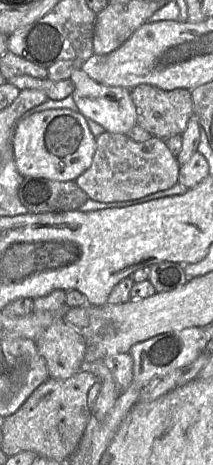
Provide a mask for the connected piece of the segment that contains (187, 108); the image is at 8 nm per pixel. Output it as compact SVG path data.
M141 84L131 89L136 107L137 124L152 136L167 139L182 135L193 116L191 90L165 91Z

